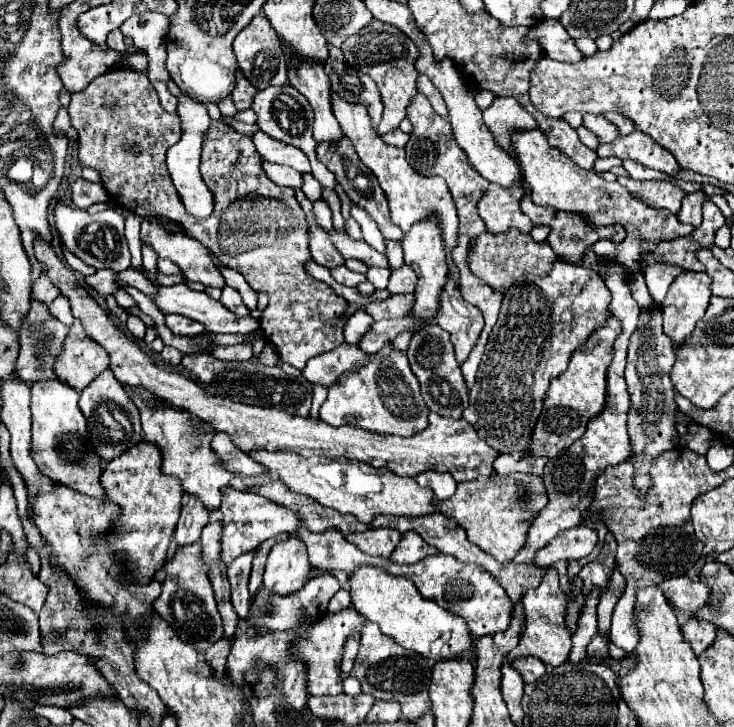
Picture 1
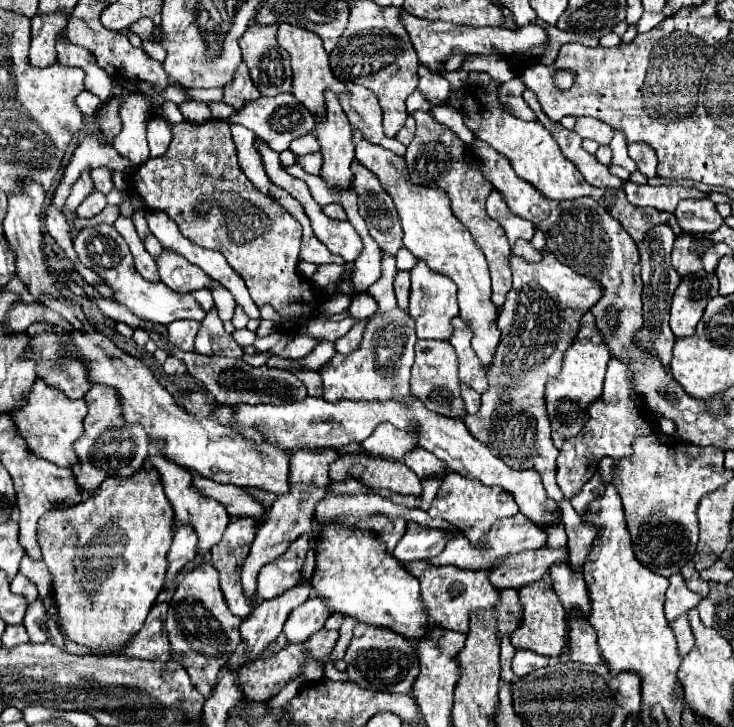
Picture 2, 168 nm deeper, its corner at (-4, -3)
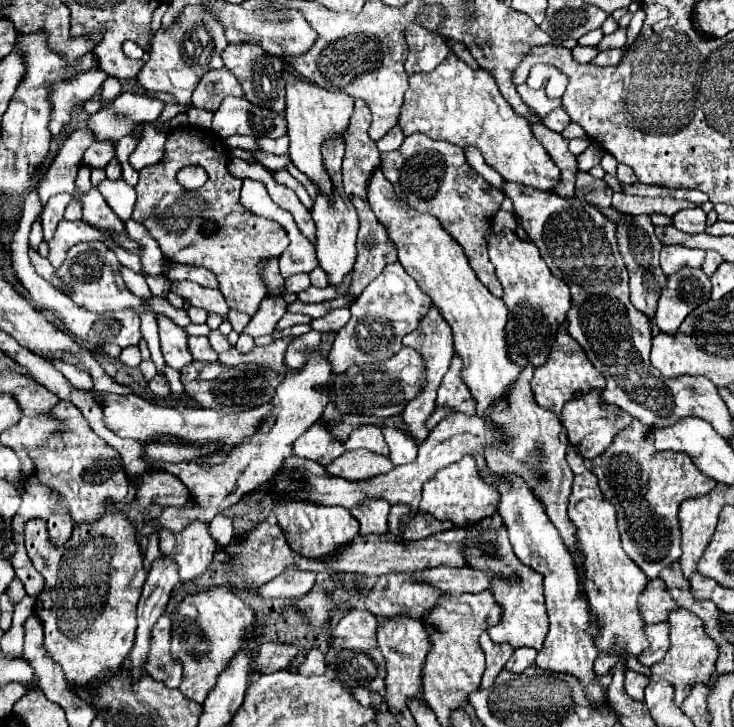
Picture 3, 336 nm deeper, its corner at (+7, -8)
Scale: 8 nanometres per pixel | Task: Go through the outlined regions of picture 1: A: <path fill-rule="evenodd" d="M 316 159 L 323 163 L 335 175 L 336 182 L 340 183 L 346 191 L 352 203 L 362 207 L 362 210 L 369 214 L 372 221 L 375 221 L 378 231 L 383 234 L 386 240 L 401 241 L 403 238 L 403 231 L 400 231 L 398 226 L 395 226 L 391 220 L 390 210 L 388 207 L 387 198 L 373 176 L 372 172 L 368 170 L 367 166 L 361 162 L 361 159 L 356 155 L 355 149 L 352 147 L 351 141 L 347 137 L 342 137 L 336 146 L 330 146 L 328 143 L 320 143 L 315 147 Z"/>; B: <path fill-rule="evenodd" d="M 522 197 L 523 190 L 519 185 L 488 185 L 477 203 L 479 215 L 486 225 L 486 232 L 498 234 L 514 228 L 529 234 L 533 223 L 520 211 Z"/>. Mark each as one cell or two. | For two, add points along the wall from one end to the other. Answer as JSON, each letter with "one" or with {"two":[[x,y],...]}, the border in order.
{"A":"one","B":"one"}

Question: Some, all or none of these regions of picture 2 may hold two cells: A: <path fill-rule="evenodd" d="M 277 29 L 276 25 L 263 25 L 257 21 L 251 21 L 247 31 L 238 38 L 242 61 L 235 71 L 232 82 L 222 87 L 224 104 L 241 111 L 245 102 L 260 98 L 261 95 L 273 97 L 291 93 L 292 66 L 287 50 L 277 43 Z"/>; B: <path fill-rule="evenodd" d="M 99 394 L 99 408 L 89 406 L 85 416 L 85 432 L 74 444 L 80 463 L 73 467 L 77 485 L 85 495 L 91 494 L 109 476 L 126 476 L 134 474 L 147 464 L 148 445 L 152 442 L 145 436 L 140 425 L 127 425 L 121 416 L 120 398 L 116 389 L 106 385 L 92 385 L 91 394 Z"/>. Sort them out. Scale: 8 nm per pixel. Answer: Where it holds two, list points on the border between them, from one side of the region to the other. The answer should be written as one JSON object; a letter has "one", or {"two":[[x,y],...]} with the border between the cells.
{"A":{"two":[[242,60],[247,67],[252,83],[261,94]]},"B":"one"}

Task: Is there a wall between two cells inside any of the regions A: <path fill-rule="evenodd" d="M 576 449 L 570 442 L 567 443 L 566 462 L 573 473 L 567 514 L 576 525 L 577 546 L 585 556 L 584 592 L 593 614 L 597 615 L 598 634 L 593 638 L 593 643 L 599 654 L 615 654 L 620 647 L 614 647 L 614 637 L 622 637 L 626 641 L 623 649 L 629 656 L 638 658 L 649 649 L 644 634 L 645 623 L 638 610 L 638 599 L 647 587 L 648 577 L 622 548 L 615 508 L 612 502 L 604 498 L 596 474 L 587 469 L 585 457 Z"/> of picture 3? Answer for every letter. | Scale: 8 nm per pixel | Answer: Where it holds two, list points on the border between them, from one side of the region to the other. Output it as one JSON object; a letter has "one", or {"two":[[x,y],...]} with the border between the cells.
{"A":"one"}

